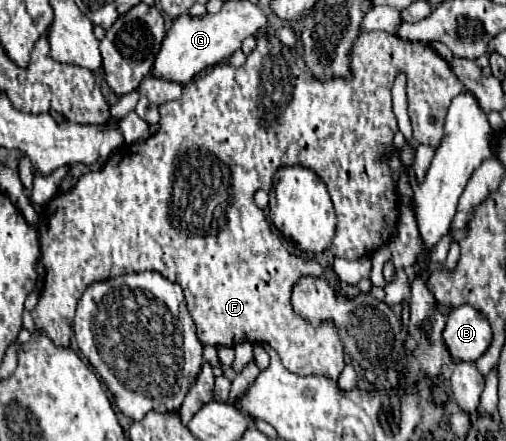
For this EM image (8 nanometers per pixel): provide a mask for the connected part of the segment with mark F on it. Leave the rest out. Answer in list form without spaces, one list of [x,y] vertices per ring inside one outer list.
[[[362,32],[354,44],[354,58],[352,58],[352,78],[350,80],[342,80],[342,78],[334,78],[328,82],[320,82],[314,80],[310,76],[310,72],[306,70],[302,56],[294,50],[284,46],[278,38],[274,36],[260,36],[258,38],[258,46],[256,50],[248,56],[246,64],[240,68],[234,68],[230,64],[218,64],[214,68],[210,68],[208,72],[204,72],[204,76],[196,76],[192,78],[186,86],[184,92],[178,100],[170,100],[166,104],[160,106],[160,130],[150,136],[144,142],[136,142],[136,144],[124,144],[120,150],[116,150],[110,160],[106,162],[106,166],[98,172],[90,172],[80,176],[80,180],[76,182],[76,186],[70,192],[60,192],[54,196],[52,202],[48,202],[42,208],[42,218],[38,220],[38,236],[40,236],[40,252],[42,252],[42,264],[46,268],[46,280],[44,280],[44,290],[38,298],[38,304],[32,312],[32,318],[36,322],[38,330],[44,330],[52,342],[60,348],[68,348],[70,346],[70,336],[72,336],[72,320],[74,320],[74,310],[76,304],[82,296],[82,292],[98,282],[98,280],[108,280],[108,278],[116,278],[120,274],[132,274],[132,272],[148,272],[148,270],[156,270],[162,276],[166,276],[172,282],[178,282],[186,294],[186,306],[188,312],[196,324],[196,332],[198,338],[204,346],[234,346],[246,340],[248,342],[268,342],[280,362],[284,364],[286,370],[298,374],[298,376],[306,376],[306,374],[324,374],[330,378],[338,378],[346,366],[344,362],[344,348],[342,348],[342,340],[338,336],[338,330],[334,328],[334,324],[330,324],[328,320],[324,324],[310,324],[308,320],[304,320],[302,316],[298,316],[290,304],[290,292],[294,288],[294,284],[302,278],[302,276],[322,276],[324,278],[324,270],[320,264],[314,264],[314,258],[306,258],[306,256],[290,256],[288,250],[284,248],[282,240],[270,230],[270,224],[264,218],[264,212],[258,212],[258,208],[254,206],[254,192],[260,188],[272,188],[272,180],[274,174],[284,168],[284,166],[304,166],[314,170],[324,184],[328,186],[328,192],[332,196],[334,208],[336,208],[336,218],[338,218],[338,228],[336,228],[336,236],[334,236],[334,244],[332,244],[332,252],[336,256],[342,256],[346,260],[358,260],[364,256],[370,256],[376,248],[384,246],[390,242],[390,238],[396,234],[396,226],[398,226],[398,218],[400,218],[400,210],[398,210],[398,188],[396,182],[392,178],[392,170],[388,166],[392,152],[392,138],[396,134],[396,116],[392,112],[392,84],[396,80],[396,76],[402,72],[406,76],[406,96],[408,96],[408,114],[410,114],[410,122],[412,122],[412,130],[414,130],[414,138],[418,144],[426,144],[436,148],[442,140],[442,130],[444,130],[444,116],[448,110],[448,104],[454,96],[458,96],[458,92],[466,92],[466,86],[462,90],[462,82],[458,80],[458,76],[454,74],[452,66],[430,46],[430,44],[422,44],[422,42],[410,42],[410,40],[402,40],[394,34],[388,32]]]

